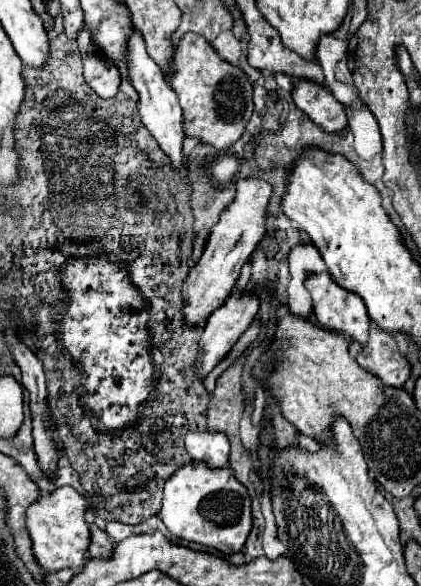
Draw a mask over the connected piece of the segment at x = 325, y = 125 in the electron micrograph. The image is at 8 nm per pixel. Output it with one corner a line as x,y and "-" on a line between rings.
297,80
293,100
323,132
343,132
347,128
345,106
327,88
309,80

